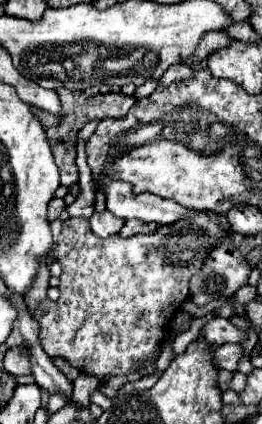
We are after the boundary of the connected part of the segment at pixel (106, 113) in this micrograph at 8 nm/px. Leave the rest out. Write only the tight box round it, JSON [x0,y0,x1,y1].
[31,89,135,187]

